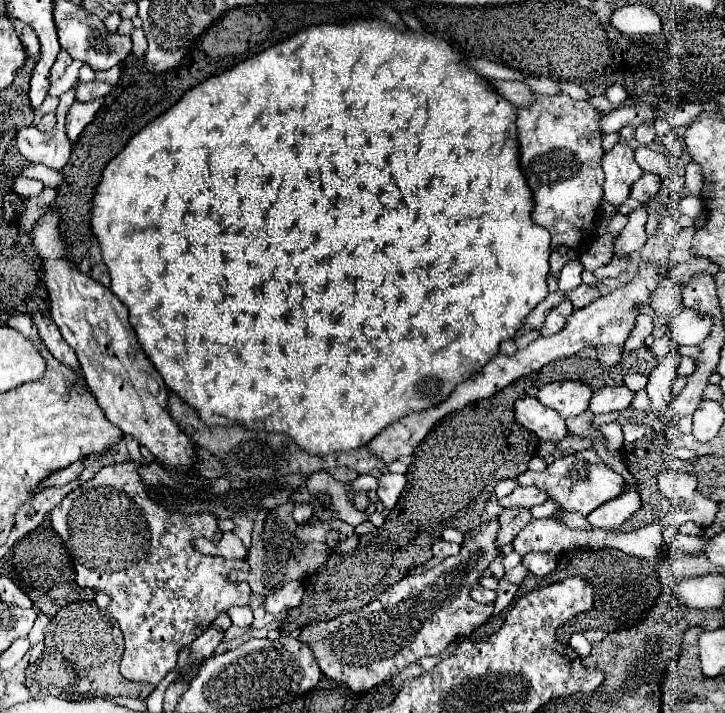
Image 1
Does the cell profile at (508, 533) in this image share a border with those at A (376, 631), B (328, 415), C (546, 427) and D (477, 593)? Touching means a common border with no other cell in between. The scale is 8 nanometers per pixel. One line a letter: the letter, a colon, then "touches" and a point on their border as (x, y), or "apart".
A: touches (497, 532)
B: apart
C: apart
D: apart

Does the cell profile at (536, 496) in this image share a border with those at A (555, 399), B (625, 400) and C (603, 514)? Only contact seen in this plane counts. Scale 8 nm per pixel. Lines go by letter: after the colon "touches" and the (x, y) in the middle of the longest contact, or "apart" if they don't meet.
A: apart
B: apart
C: apart

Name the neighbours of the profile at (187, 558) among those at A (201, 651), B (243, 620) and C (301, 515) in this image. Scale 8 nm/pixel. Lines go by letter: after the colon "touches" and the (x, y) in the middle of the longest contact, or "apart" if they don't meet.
A: touches (200, 635)
B: touches (237, 605)
C: apart

